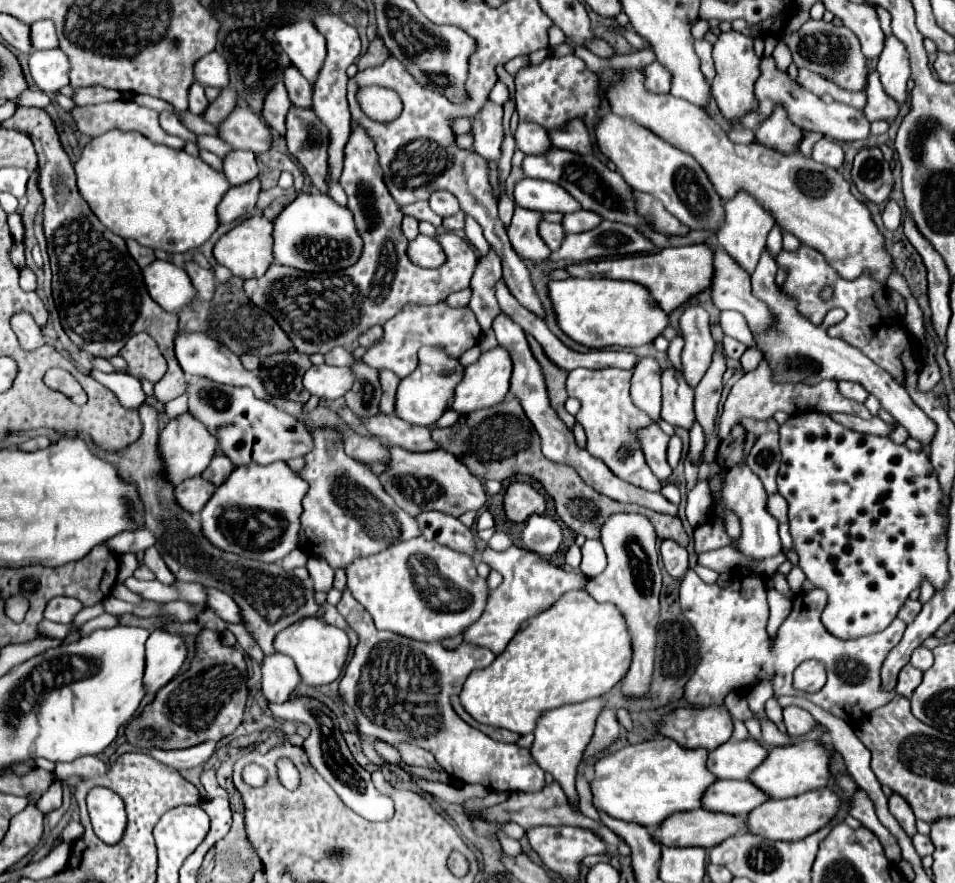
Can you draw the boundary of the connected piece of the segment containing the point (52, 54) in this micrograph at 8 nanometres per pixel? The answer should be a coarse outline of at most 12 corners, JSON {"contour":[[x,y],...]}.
{"contour":[[56,50],[30,54],[30,74],[54,94],[70,84],[70,60]]}

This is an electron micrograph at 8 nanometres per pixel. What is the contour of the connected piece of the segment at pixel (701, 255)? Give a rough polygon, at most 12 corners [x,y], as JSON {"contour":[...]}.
{"contour":[[708,244],[582,262],[576,278],[632,280],[670,314],[712,286]]}

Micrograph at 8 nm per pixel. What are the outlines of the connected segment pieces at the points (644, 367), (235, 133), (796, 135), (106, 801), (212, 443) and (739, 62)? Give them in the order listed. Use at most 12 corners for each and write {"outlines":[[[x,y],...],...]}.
{"outlines":[[[644,356],[632,370],[632,402],[658,422],[662,368]],[[238,106],[220,138],[238,150],[264,154],[272,134],[264,120]],[[782,106],[754,134],[764,146],[798,152],[802,130]],[[92,788],[88,812],[100,840],[114,844],[126,828],[122,799]],[[190,412],[160,432],[174,484],[200,476],[218,440]],[[734,30],[714,44],[712,96],[738,124],[758,108],[760,58],[752,38]]]}

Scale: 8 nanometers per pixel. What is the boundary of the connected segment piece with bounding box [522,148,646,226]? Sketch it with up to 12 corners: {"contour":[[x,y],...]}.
{"contour":[[594,154],[526,156],[526,178],[562,186],[606,220],[646,224],[630,186]]}

